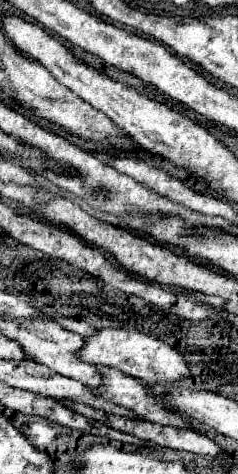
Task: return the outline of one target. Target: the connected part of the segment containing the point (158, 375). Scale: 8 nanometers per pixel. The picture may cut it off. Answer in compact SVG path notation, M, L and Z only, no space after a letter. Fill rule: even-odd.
M99 329L93 335L85 337L85 343L81 347L81 351L77 351L77 357L85 363L93 363L93 365L107 365L107 367L115 367L127 375L133 377L141 377L147 381L147 385L155 385L155 383L173 383L181 377L189 377L189 369L185 359L179 355L177 349L169 347L167 343L139 333L135 329Z

